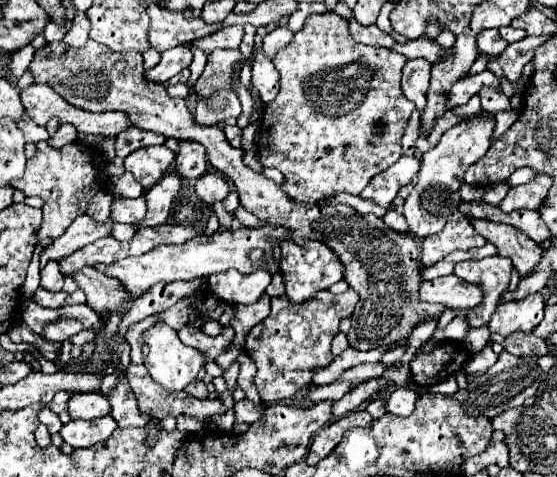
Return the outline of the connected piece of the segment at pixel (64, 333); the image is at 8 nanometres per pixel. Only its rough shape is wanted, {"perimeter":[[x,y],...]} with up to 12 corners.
{"perimeter":[[56,319],[48,323],[42,337],[66,341],[84,327],[76,319]]}

